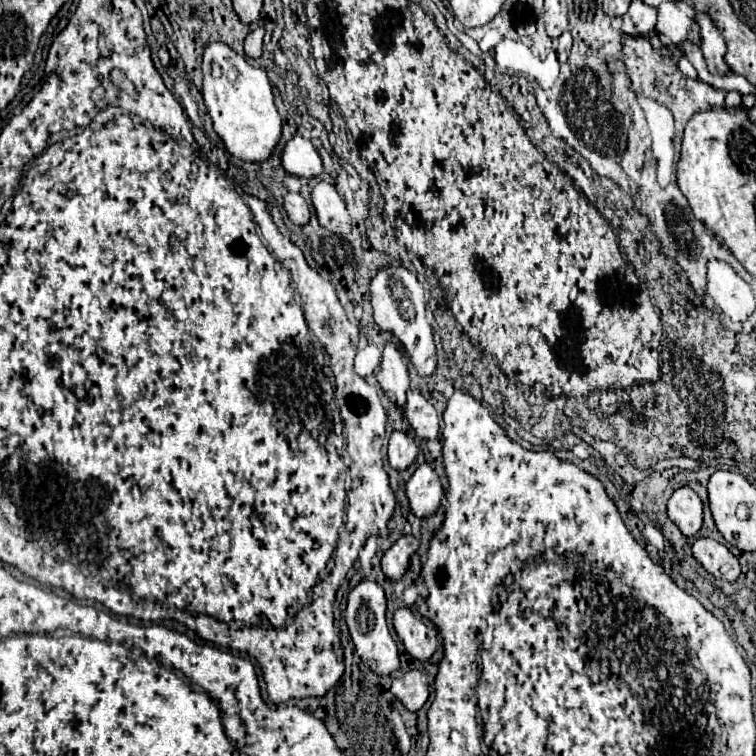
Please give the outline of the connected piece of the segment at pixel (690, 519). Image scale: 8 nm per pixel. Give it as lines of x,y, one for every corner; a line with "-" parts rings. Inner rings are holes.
679,488
667,502
669,518
685,536
695,536
703,524
703,504
691,488

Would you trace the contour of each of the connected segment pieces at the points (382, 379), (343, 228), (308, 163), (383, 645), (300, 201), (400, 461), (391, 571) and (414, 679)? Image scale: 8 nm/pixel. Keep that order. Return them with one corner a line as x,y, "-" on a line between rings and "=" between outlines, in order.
393,342
385,344
381,366
377,370
377,382
391,402
397,406
405,404
405,394
409,390
409,372
403,354
=
317,182
311,192
311,200
317,210
321,226
325,226
327,230
331,230
339,236
349,234
351,226
349,226
349,214
347,214
345,202
341,200
341,196
337,194
337,190
331,184
=
295,134
283,146
281,164
289,174
299,176
299,178
315,178
323,172
321,158
319,158
315,146
309,140
301,138
299,134
=
363,578
347,598
347,612
345,622
351,632
351,638
355,642
355,650
361,656
361,660
379,676
393,674
400,671
400,659
397,644
393,642
386,620
387,600
383,588
375,580
=
287,192
283,196
283,208
285,208
285,212
293,224
297,224
297,226
309,224
311,208
299,192
=
395,430
389,438
389,464
397,470
405,470
409,464
413,464
415,456
417,456
415,440
407,432
=
403,534
393,546
389,546
381,558
383,574
391,580
399,580
409,564
409,558
413,552
417,552
419,540
411,534
=
409,670
399,678
393,678
391,692
405,704
407,710
417,712
429,698
429,686
423,678
423,672

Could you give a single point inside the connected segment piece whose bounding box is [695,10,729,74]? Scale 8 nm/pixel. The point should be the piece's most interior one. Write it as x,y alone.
712,44

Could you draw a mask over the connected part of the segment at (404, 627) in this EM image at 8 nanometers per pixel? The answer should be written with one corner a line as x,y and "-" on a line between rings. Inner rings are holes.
399,608
393,614
393,626
405,650
417,660
429,660
437,650
437,630
413,616
409,608

